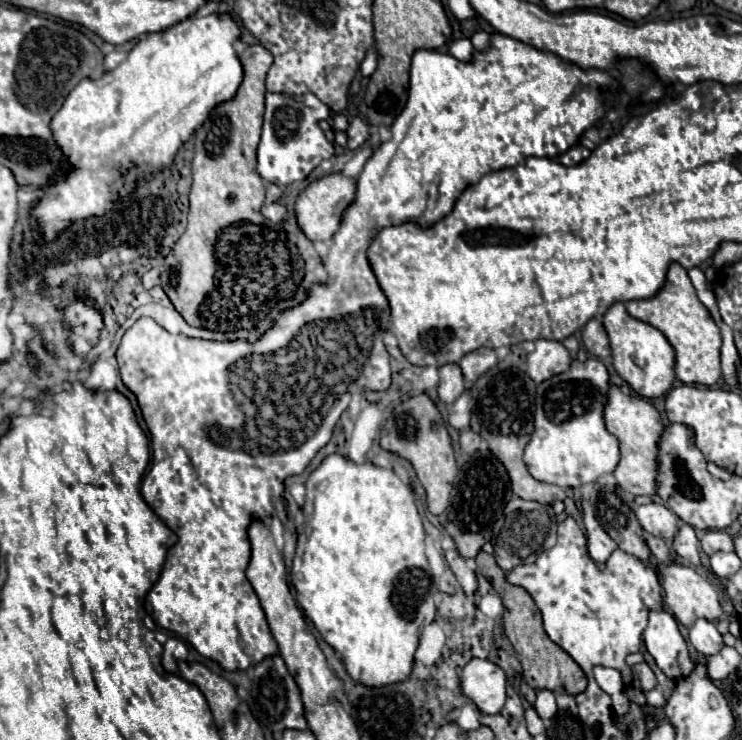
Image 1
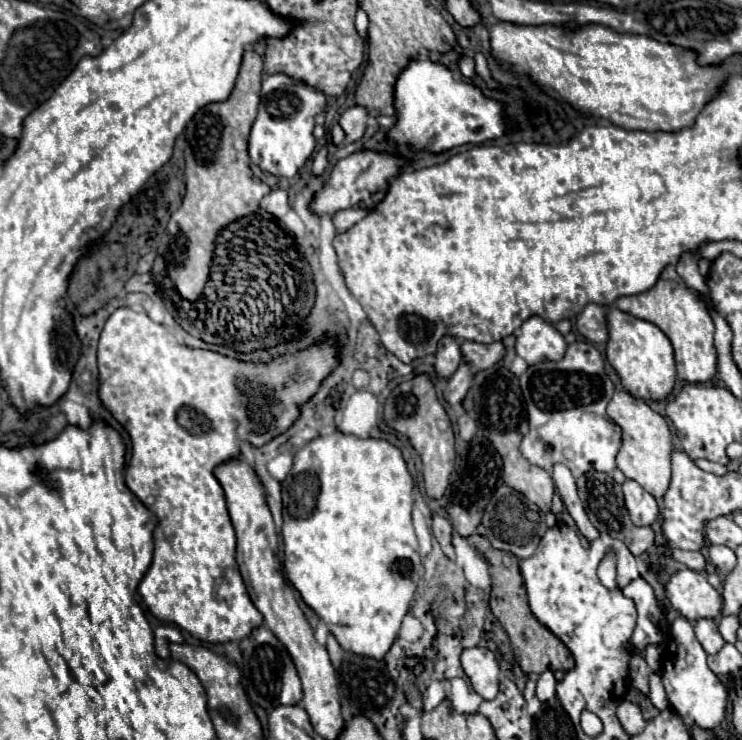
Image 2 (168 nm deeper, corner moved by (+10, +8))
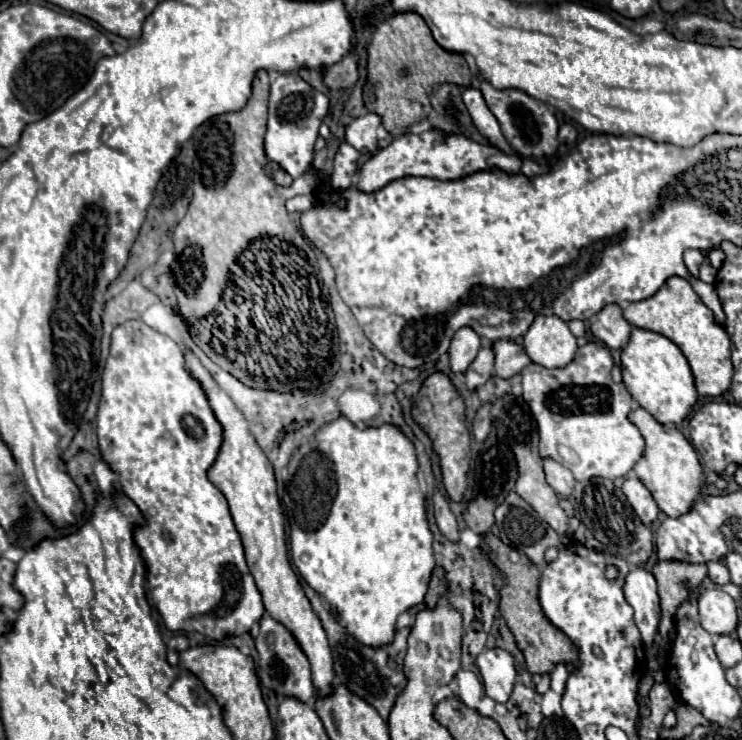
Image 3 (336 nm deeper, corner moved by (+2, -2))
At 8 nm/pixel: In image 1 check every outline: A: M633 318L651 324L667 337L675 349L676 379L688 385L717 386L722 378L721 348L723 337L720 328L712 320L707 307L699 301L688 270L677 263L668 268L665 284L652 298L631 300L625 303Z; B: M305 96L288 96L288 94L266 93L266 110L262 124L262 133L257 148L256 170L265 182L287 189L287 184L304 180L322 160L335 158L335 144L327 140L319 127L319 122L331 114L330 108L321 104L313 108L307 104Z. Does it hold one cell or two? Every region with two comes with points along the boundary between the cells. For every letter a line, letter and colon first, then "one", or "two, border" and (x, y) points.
A: one
B: one

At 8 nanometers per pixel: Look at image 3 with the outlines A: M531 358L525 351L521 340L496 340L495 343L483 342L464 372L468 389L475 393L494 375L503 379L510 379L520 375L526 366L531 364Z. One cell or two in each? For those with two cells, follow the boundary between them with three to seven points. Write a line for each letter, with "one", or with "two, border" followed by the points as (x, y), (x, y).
A: two, border (493, 343), (494, 359), (494, 374)

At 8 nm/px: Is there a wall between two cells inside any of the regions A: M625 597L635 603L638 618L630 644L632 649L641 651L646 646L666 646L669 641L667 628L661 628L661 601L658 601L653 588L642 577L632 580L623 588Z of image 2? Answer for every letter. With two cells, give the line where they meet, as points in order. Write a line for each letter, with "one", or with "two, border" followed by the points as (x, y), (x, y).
A: one

